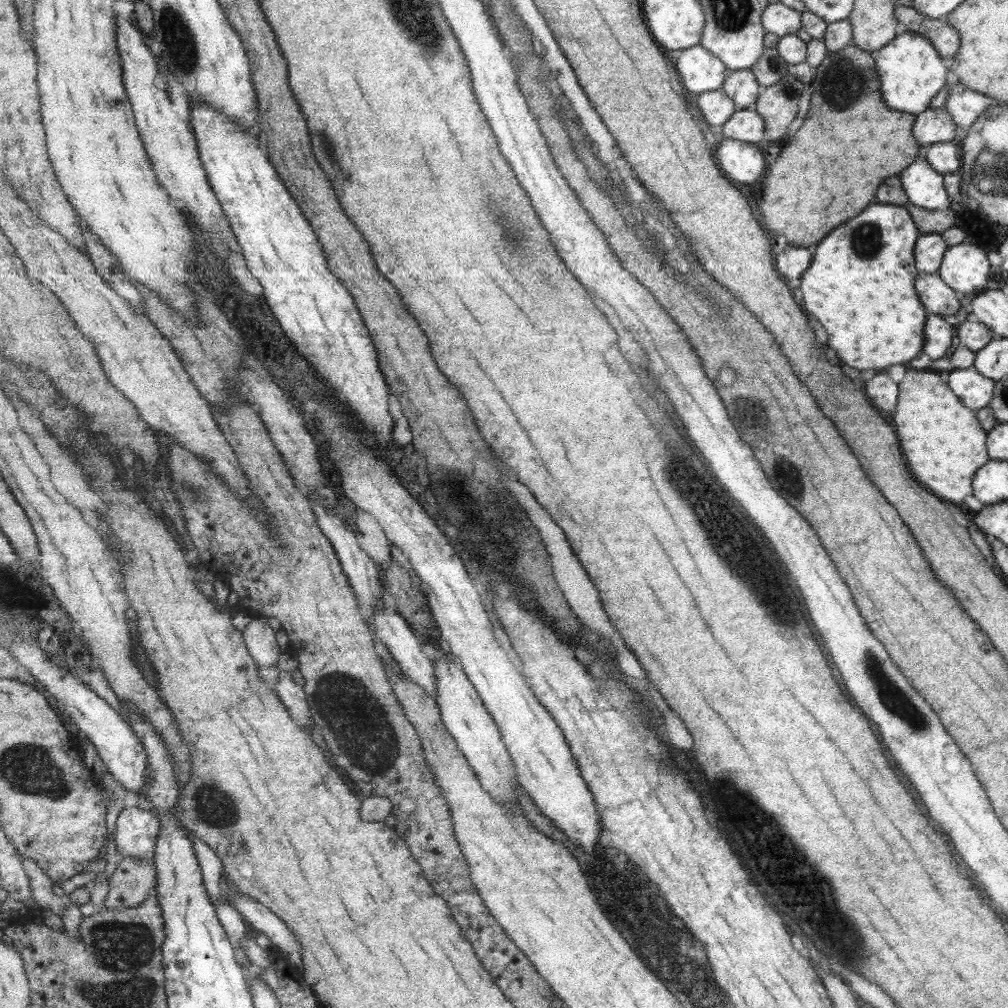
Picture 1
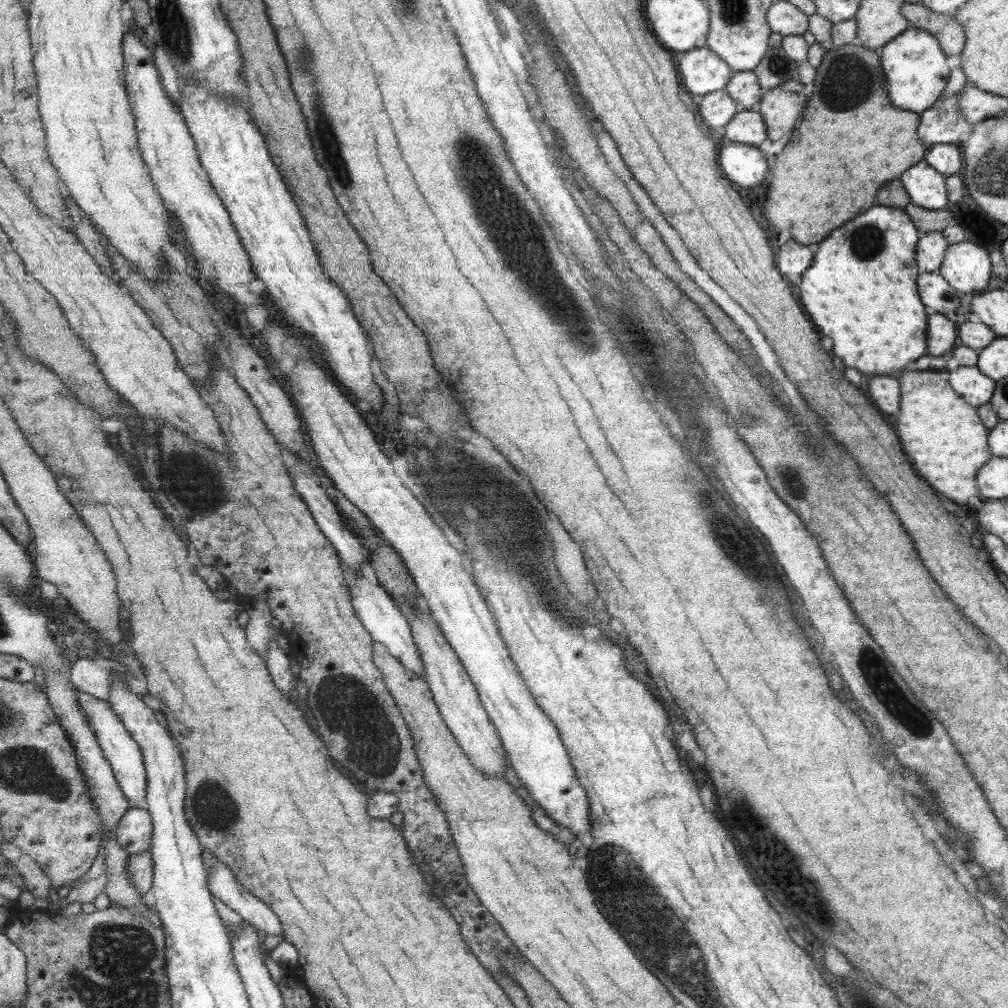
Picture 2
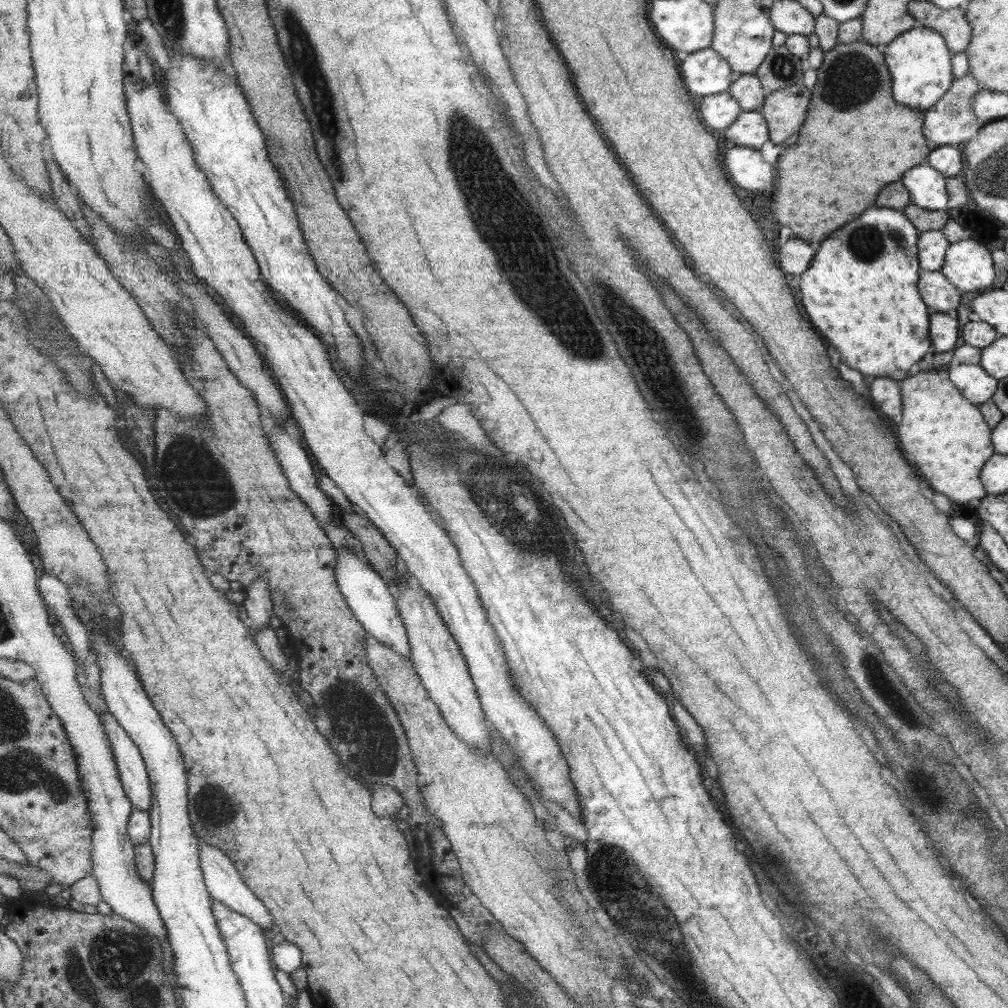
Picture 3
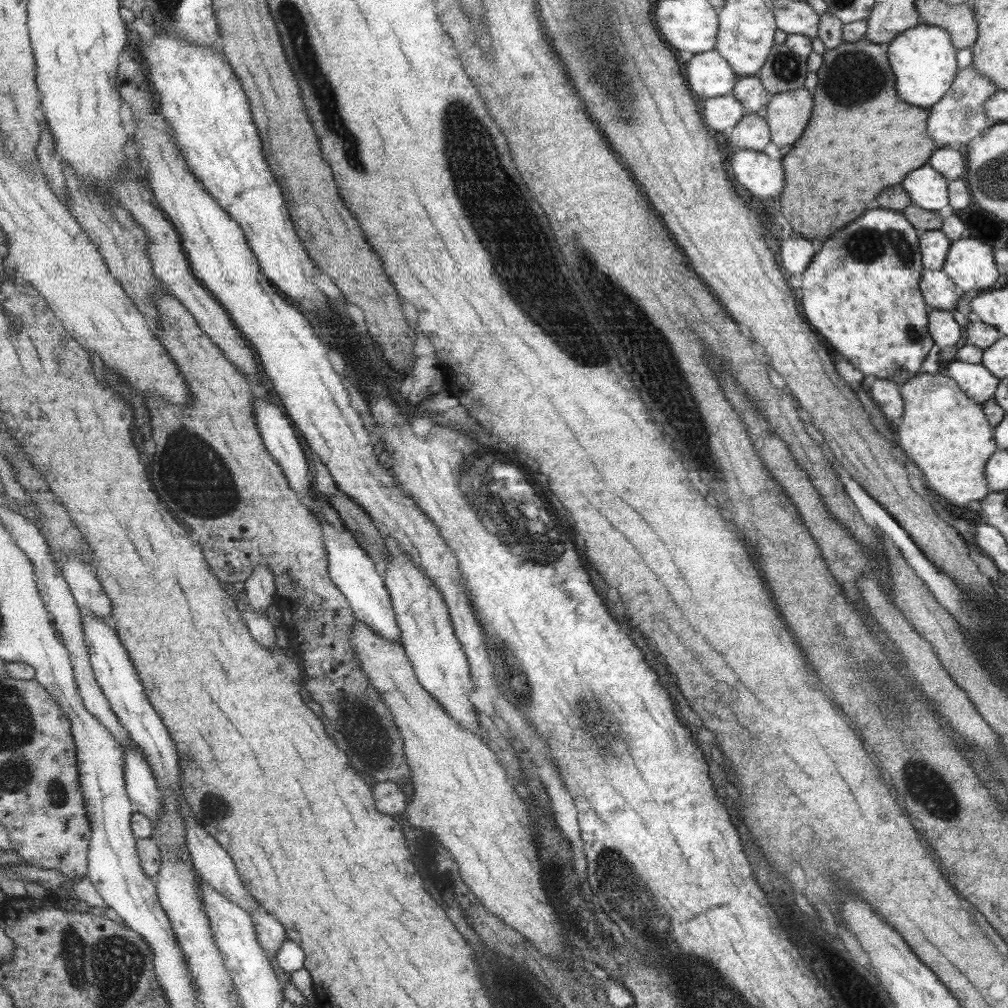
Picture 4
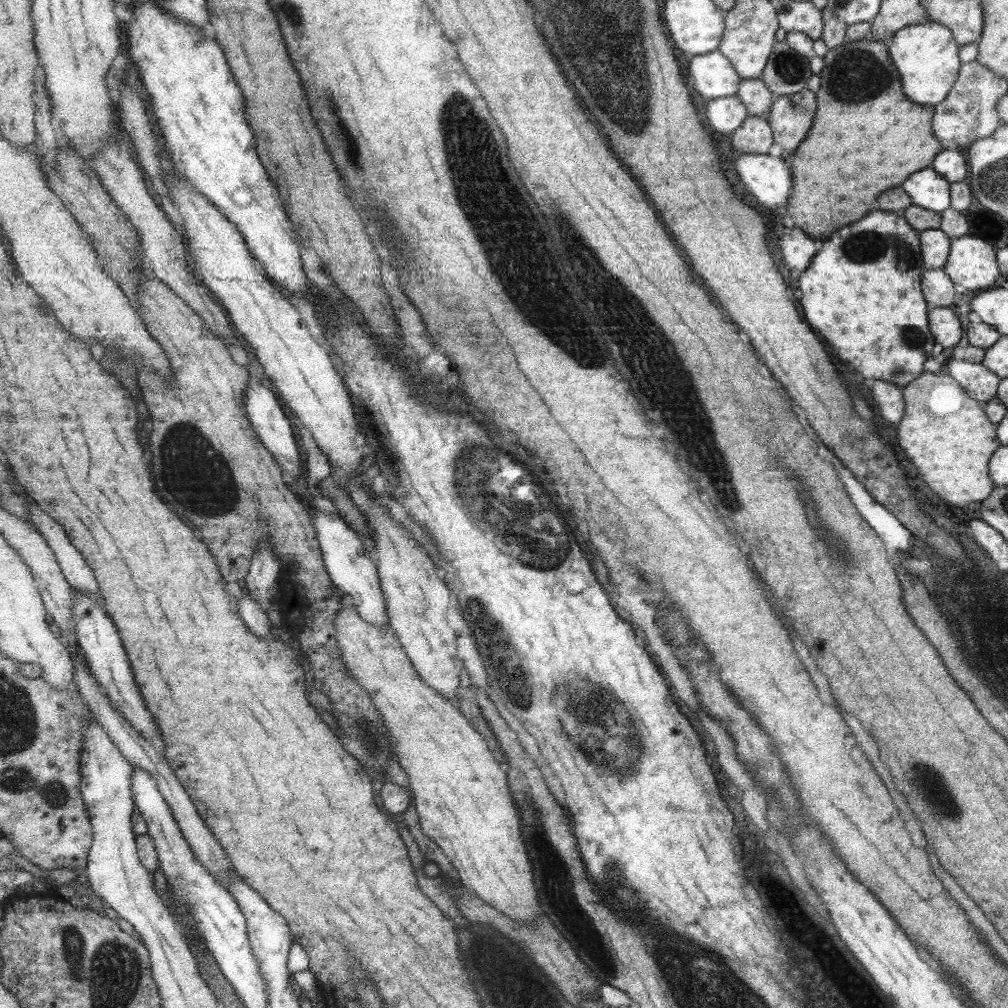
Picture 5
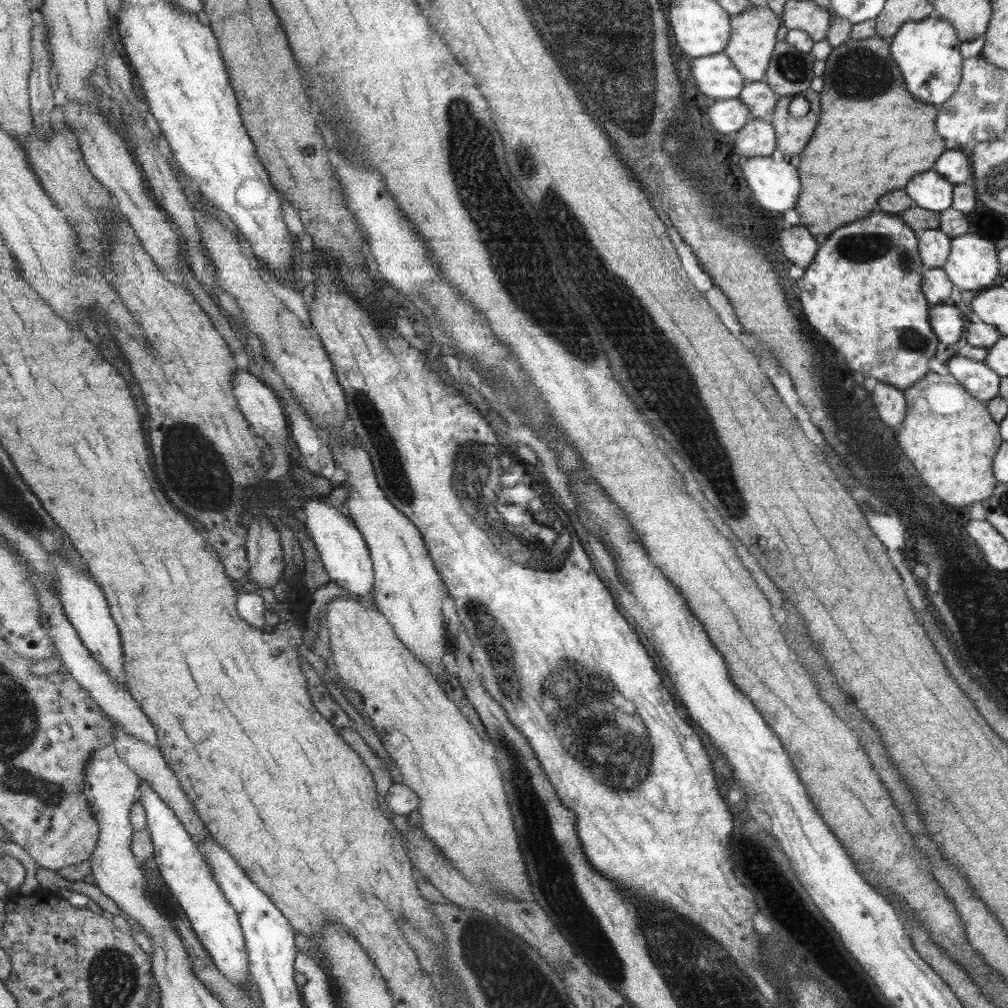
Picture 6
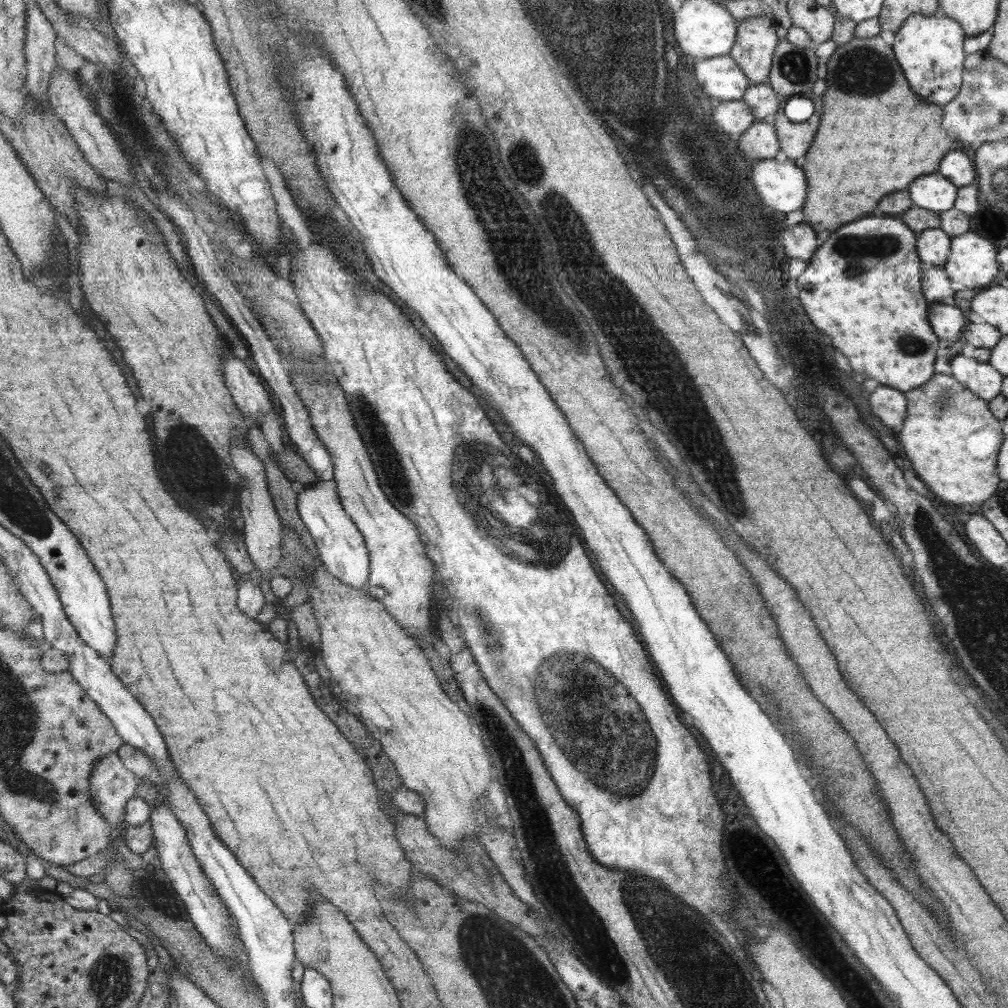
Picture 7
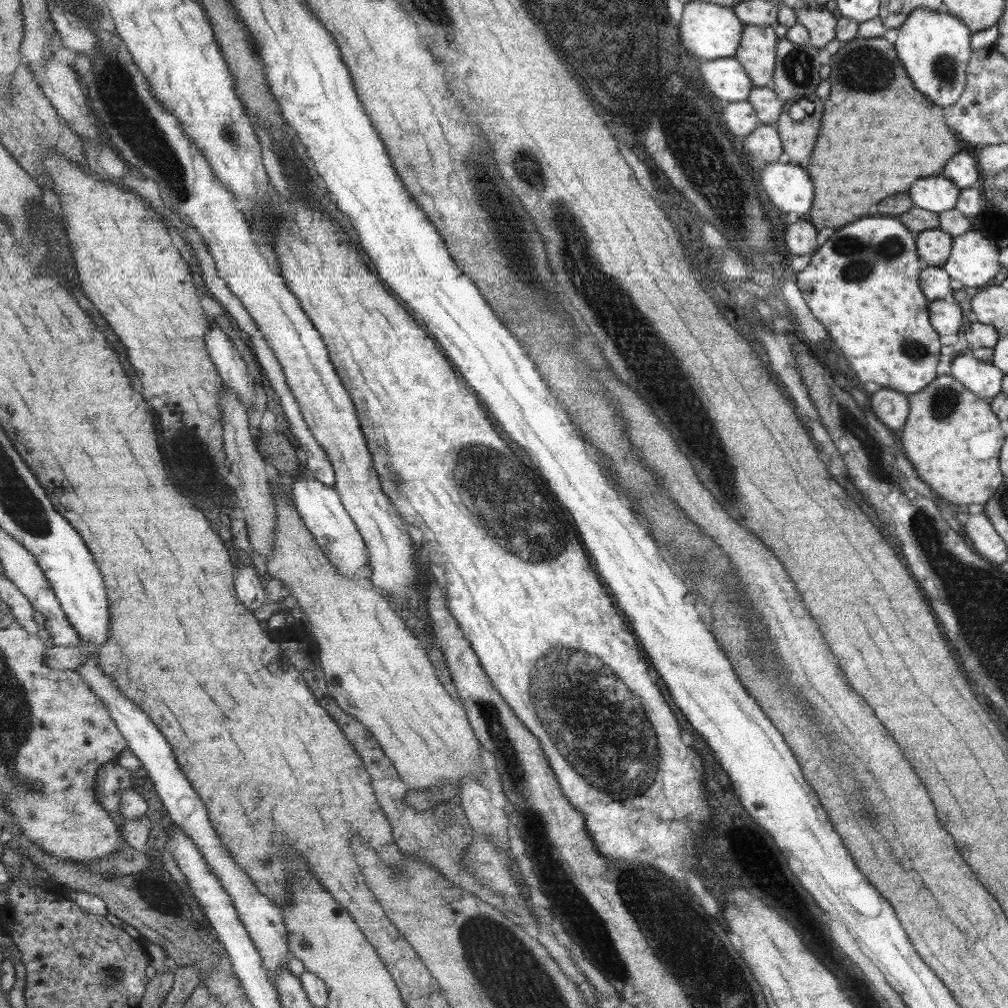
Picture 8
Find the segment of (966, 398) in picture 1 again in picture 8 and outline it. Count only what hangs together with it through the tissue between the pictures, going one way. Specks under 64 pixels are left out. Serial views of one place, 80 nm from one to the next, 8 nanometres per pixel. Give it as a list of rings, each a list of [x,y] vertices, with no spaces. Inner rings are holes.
[[[959,353],[950,362],[950,375],[975,396],[984,400],[999,395],[1003,373],[995,365],[980,361],[970,353]]]

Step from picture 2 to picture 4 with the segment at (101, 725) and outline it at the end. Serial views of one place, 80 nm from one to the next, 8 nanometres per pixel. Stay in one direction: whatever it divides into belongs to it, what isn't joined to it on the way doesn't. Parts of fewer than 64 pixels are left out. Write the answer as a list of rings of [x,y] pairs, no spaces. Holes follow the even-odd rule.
[[[123,747],[126,758],[126,787],[134,810],[147,815],[152,820],[154,831],[157,831],[163,806],[158,780],[143,752],[137,747]]]

